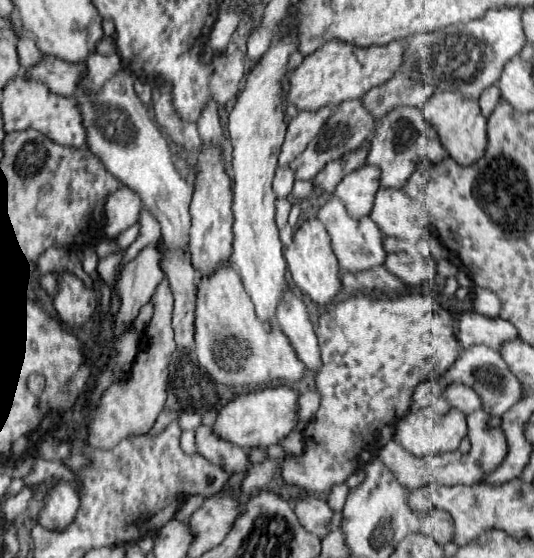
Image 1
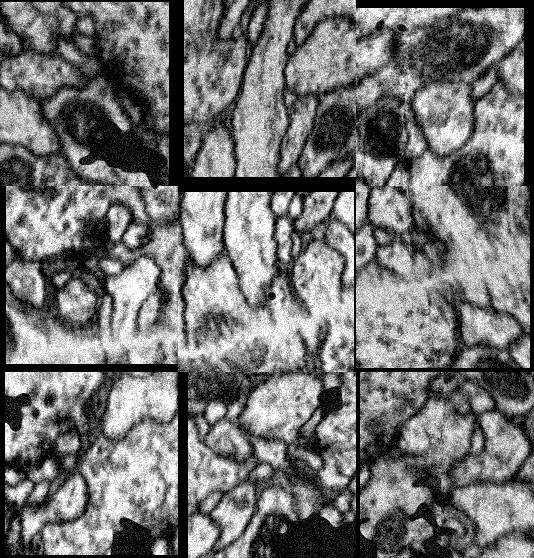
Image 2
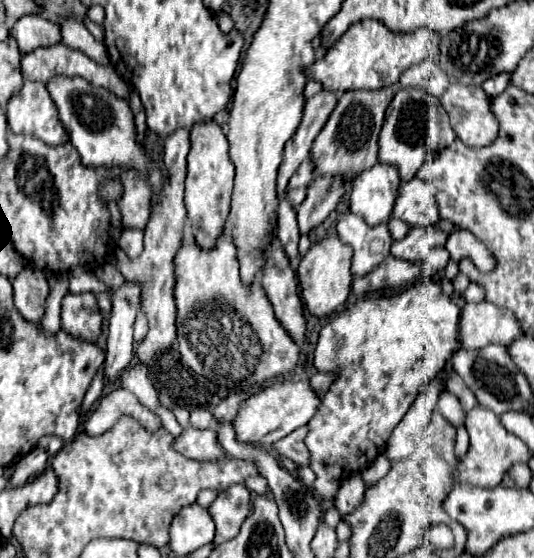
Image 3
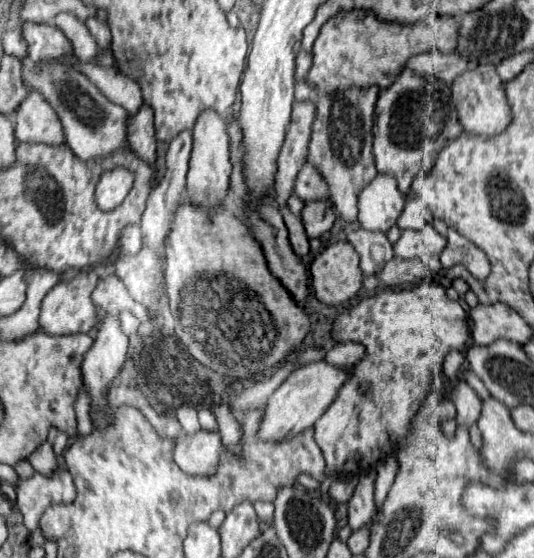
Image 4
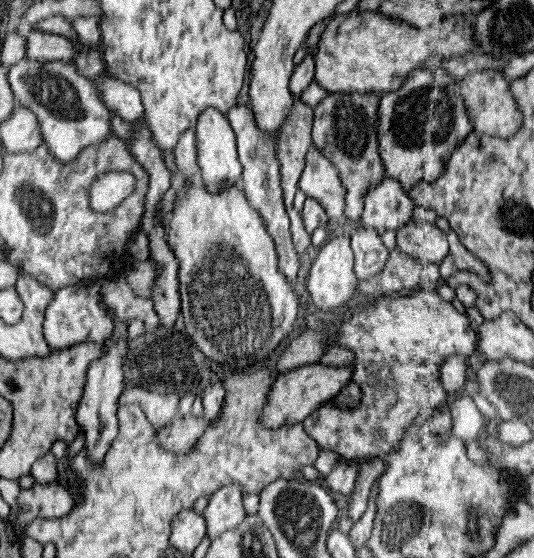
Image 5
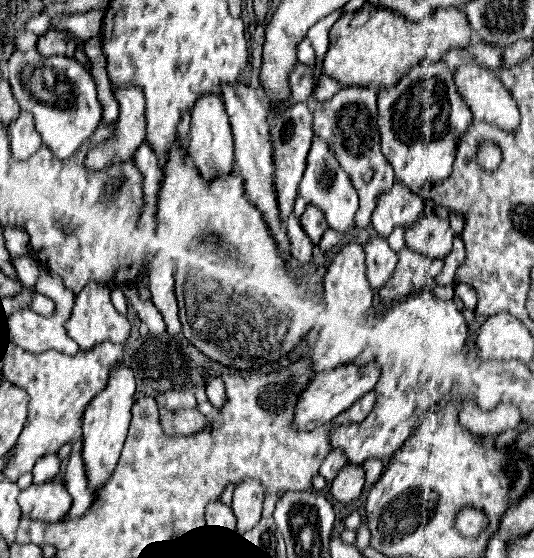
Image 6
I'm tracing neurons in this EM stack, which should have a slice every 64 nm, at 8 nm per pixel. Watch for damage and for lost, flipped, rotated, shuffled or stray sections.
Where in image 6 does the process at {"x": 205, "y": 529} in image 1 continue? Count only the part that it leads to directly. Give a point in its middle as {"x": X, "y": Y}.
{"x": 249, "y": 496}

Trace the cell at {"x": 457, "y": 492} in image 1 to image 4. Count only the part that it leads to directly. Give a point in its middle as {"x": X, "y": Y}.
{"x": 520, "y": 506}

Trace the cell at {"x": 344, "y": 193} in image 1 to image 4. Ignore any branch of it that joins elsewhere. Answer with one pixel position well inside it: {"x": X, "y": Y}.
{"x": 380, "y": 207}

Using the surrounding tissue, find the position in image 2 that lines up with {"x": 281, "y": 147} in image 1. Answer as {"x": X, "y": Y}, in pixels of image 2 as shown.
{"x": 283, "y": 144}

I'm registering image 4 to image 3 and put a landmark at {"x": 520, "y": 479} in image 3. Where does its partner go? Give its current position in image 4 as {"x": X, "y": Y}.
{"x": 529, "y": 473}

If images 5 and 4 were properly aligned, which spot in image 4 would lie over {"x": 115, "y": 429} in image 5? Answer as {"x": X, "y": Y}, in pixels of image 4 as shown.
{"x": 117, "y": 425}

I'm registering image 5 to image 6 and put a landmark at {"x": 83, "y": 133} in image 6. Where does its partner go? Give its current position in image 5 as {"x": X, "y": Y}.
{"x": 79, "y": 137}

